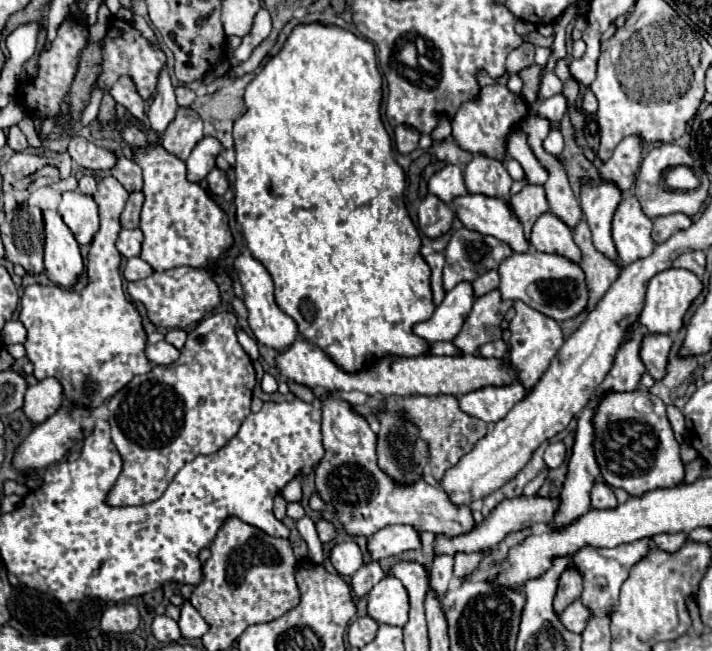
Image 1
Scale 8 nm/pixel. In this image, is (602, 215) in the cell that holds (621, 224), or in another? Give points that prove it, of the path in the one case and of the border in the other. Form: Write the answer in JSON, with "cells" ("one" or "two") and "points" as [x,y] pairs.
{"cells":"two","points":[[621,265],[618,250],[614,245],[611,226],[614,213],[624,195]]}

